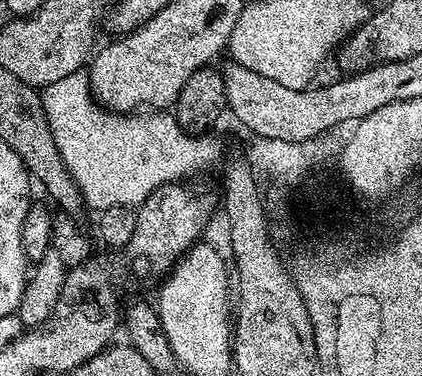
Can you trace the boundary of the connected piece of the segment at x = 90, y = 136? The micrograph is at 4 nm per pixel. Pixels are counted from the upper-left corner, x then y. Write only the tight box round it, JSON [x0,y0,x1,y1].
[42,70,223,213]

